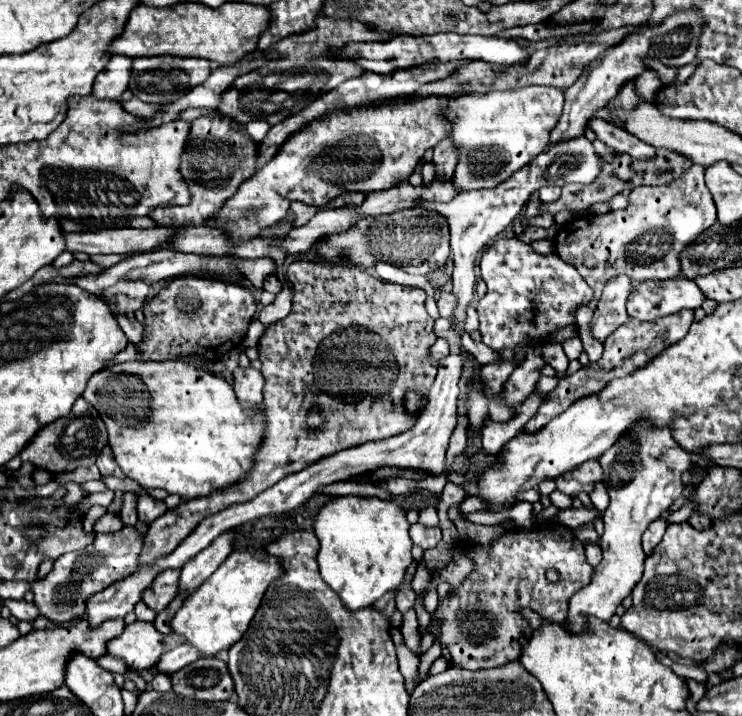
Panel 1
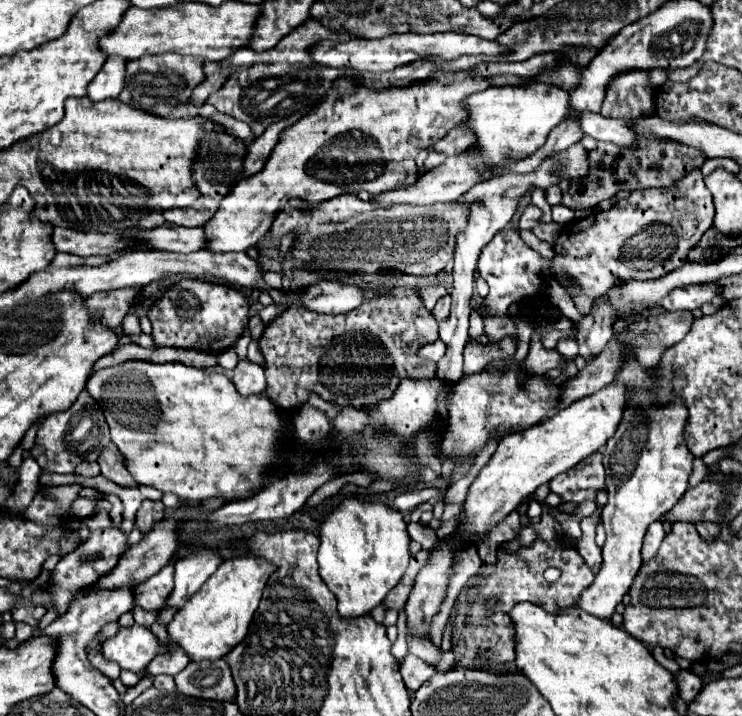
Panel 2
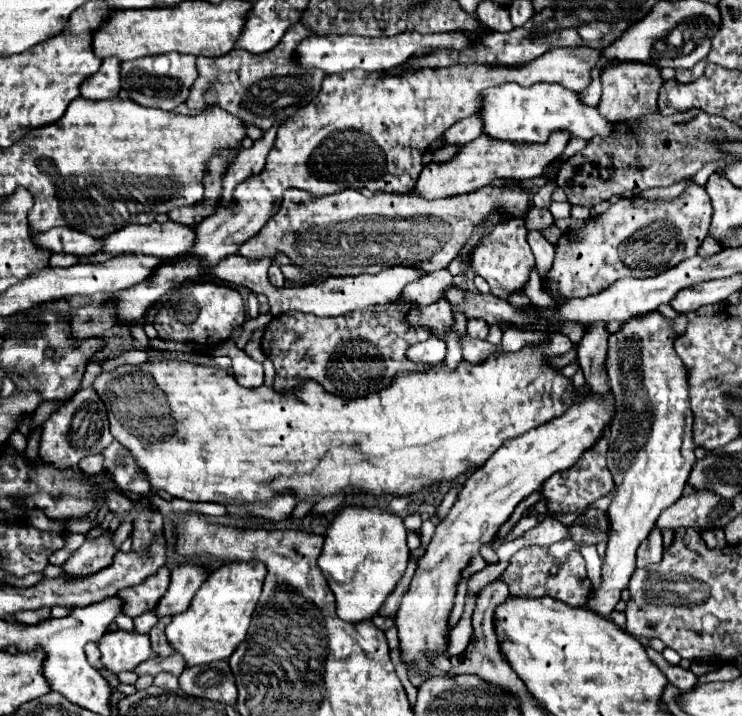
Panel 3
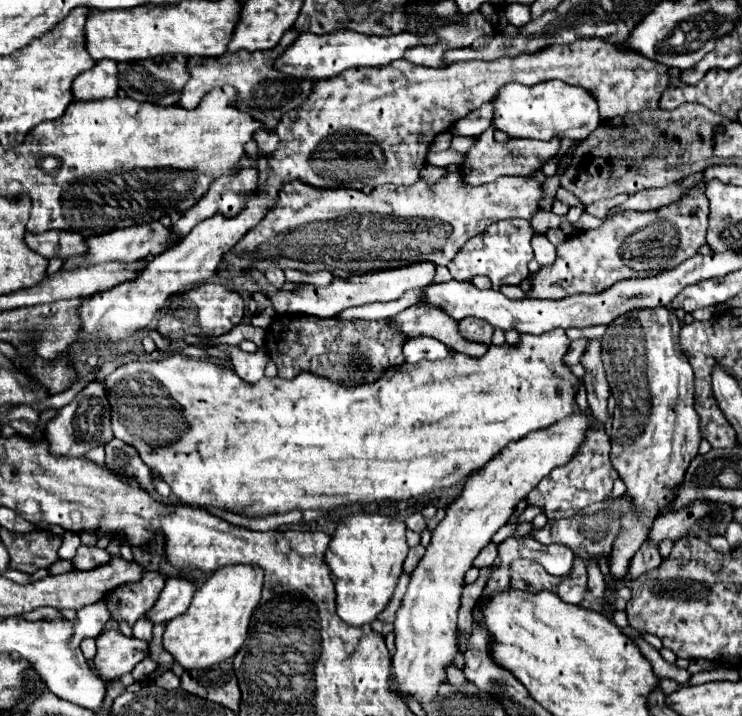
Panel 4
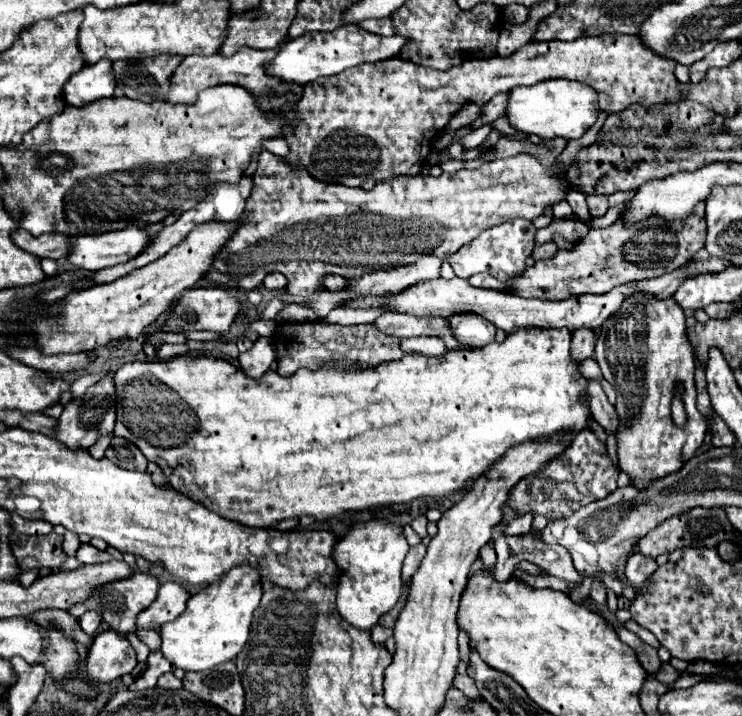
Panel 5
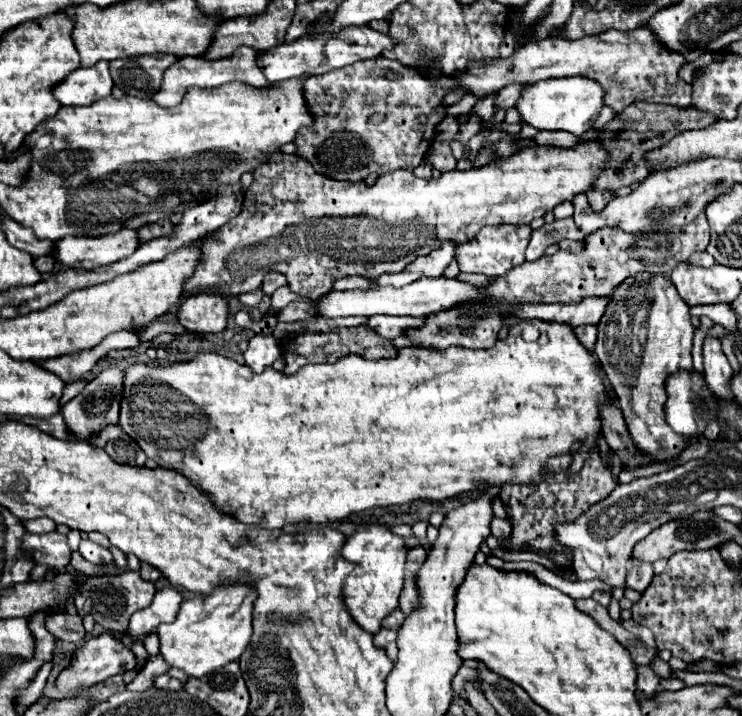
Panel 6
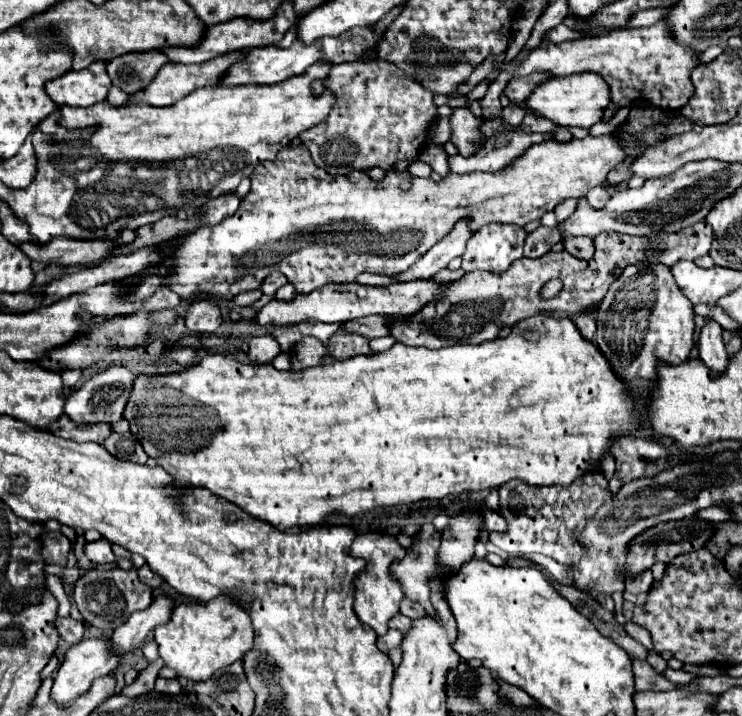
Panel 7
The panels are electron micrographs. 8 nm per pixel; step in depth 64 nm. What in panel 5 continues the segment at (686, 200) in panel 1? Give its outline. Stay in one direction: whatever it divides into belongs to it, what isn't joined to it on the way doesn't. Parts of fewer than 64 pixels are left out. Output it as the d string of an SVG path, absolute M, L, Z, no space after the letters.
M696 204L696 212L688 220L660 220L648 216L640 224L624 224L616 220L612 226L602 230L590 230L572 250L558 250L550 260L538 260L526 268L522 276L512 278L514 292L522 298L540 300L568 300L580 294L604 294L614 286L628 284L634 280L656 278L684 266L694 254L704 248L706 240L706 218L704 204Z

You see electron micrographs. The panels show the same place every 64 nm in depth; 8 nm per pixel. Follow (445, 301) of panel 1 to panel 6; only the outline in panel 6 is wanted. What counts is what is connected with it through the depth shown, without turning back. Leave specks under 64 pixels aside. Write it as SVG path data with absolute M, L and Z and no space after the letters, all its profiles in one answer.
M372 316L368 326L376 330L384 338L402 336L406 330L416 330L424 326L424 318L410 318L410 316Z

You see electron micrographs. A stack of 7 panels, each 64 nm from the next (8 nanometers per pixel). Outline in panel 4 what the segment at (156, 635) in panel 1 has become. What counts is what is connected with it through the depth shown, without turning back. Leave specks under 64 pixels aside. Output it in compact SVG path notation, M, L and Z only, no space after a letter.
M106 630L96 638L98 654L94 658L94 668L102 680L120 678L132 672L134 666L144 660L150 650L148 642L138 638L128 638L120 630Z

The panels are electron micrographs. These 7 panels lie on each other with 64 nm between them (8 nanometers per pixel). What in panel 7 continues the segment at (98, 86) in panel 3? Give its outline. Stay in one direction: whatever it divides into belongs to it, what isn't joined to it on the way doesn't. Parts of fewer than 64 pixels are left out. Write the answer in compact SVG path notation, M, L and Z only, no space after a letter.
M94 62L86 70L70 70L46 84L48 96L58 106L92 106L106 100L112 82L104 62Z

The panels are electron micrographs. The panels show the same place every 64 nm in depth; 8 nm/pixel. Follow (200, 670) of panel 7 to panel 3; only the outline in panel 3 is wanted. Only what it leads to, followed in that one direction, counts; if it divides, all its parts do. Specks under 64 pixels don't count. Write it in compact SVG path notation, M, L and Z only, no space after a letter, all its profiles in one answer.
M250 560L226 562L208 576L208 580L194 594L188 610L176 614L166 626L166 638L170 646L184 656L186 666L210 664L230 658L230 654L248 632L266 574L268 570L264 564L258 564L258 560Z

